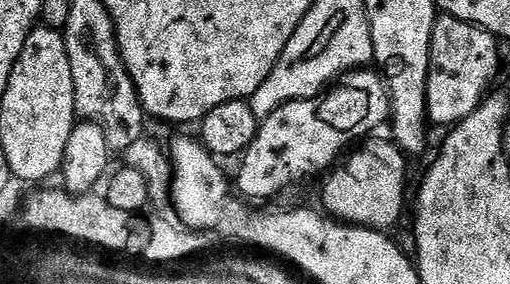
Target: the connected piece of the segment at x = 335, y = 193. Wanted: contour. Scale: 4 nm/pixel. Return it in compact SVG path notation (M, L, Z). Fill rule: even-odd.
M369 137L344 164L335 167L322 188L323 211L343 223L391 231L400 220L406 204L408 163L405 152L391 139Z

